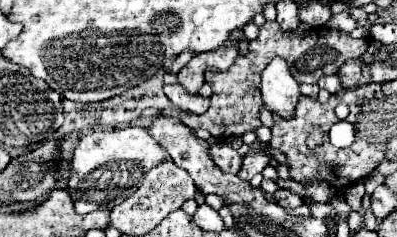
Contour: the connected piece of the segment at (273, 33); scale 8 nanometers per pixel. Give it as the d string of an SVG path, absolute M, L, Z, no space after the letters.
M265 22L265 26L261 26L257 40L249 42L249 50L245 56L237 56L235 64L227 70L227 72L207 72L205 82L211 84L211 106L205 114L183 114L181 122L187 124L189 128L203 128L207 130L213 138L219 140L229 140L235 136L243 136L245 132L253 132L255 128L261 126L259 122L259 110L257 110L257 92L259 92L259 76L263 72L263 68L271 62L273 56L283 58L289 68L291 74L295 76L295 80L299 84L307 82L307 84L317 84L317 80L321 76L329 76L329 74L337 74L337 70L341 68L341 64L349 58L359 58L361 54L365 54L365 50L369 48L369 40L367 38L351 38L345 32L339 30L325 30L325 28L313 28L309 30L303 38L297 38L295 34L285 34L281 32L281 26L277 22Z

